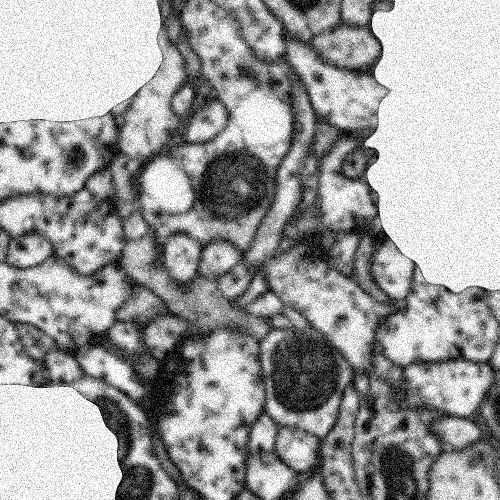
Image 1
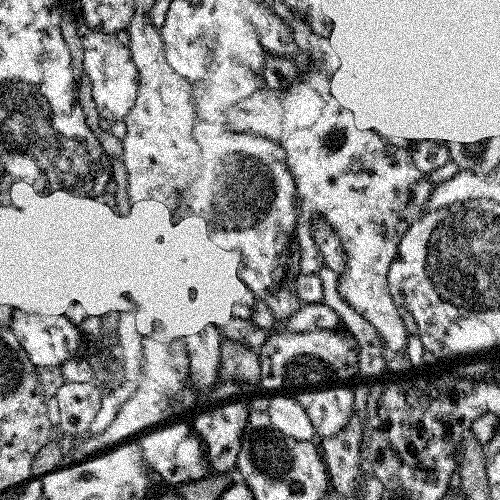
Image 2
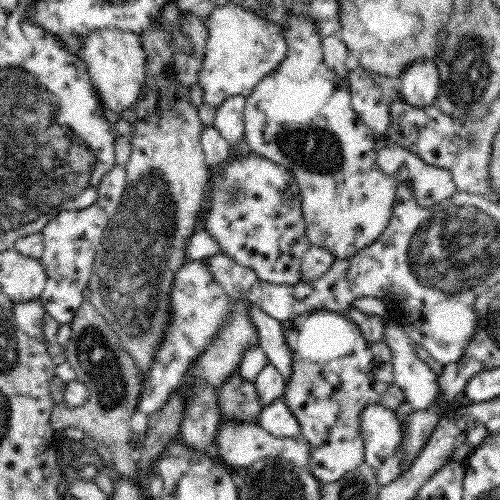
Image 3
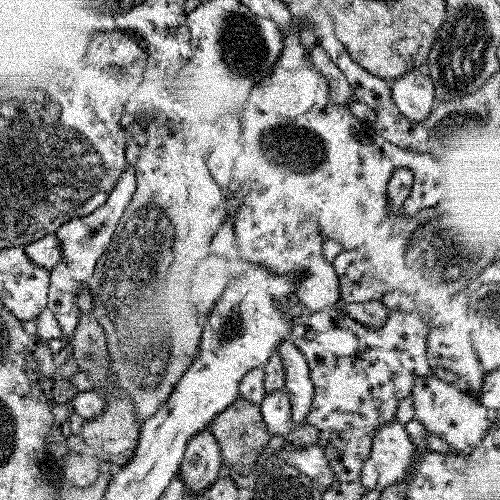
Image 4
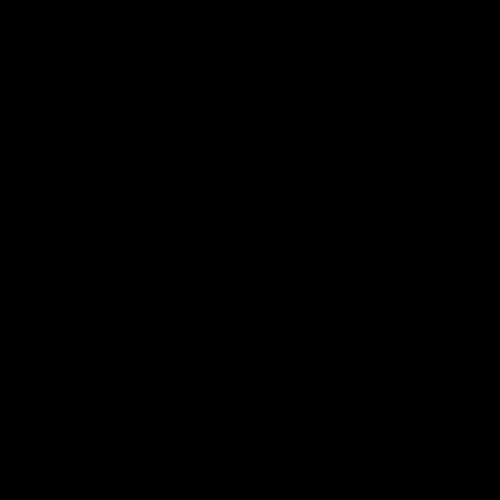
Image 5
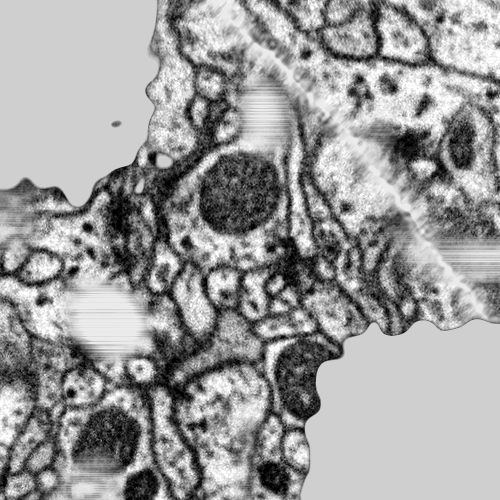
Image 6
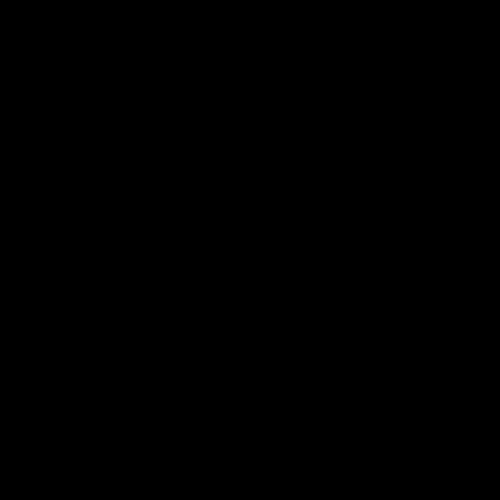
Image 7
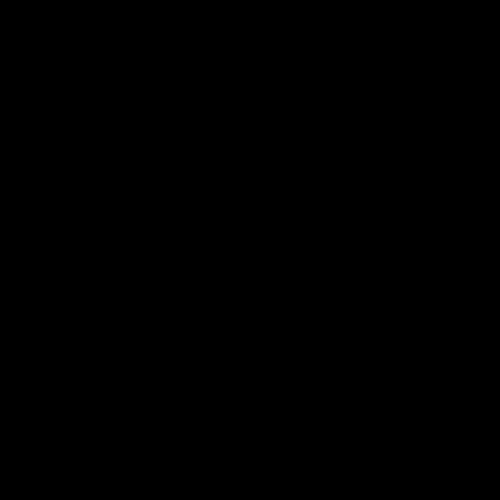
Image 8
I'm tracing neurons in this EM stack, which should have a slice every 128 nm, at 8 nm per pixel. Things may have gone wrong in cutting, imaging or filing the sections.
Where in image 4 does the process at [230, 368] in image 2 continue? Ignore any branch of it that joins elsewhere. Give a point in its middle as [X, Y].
[242, 437]

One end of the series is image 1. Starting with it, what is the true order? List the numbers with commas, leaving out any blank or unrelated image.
1, 6, 2, 3, 4

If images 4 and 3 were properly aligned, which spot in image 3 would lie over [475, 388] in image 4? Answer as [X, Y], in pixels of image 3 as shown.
[469, 384]

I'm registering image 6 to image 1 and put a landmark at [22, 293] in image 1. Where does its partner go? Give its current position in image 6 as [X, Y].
[29, 300]

